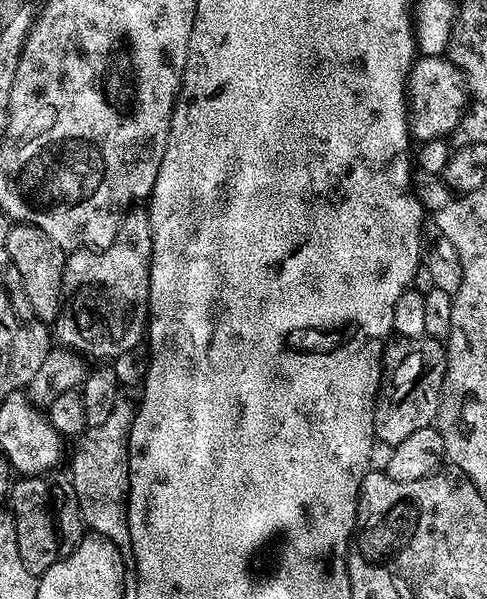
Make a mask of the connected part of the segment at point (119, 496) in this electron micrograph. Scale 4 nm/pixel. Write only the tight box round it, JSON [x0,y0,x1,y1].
[70,398,137,550]

